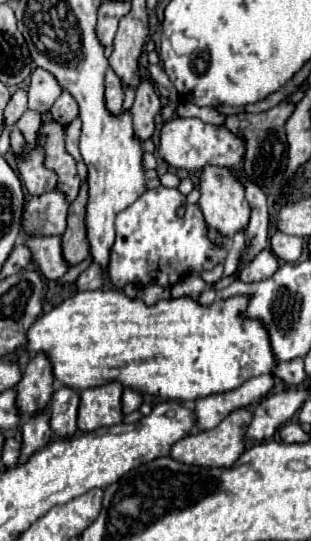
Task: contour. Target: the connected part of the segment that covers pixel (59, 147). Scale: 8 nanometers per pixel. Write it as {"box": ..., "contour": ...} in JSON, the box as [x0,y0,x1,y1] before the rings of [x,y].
{"box":[39,121,79,203],"contour":[[[49,121],[39,129],[39,145],[43,145],[47,169],[57,173],[57,191],[65,193],[67,203],[71,203],[79,193],[79,177],[75,169],[75,159],[65,151],[65,127],[57,121]]]}

